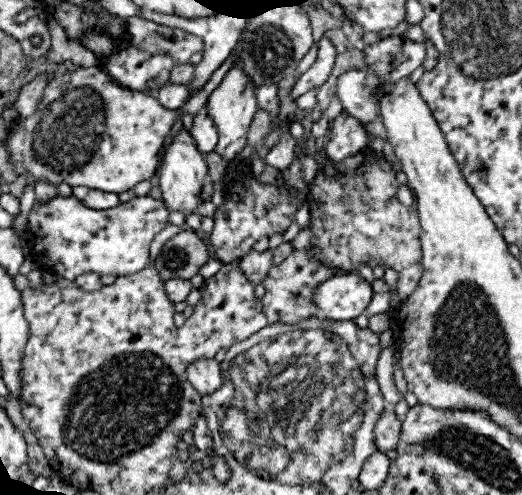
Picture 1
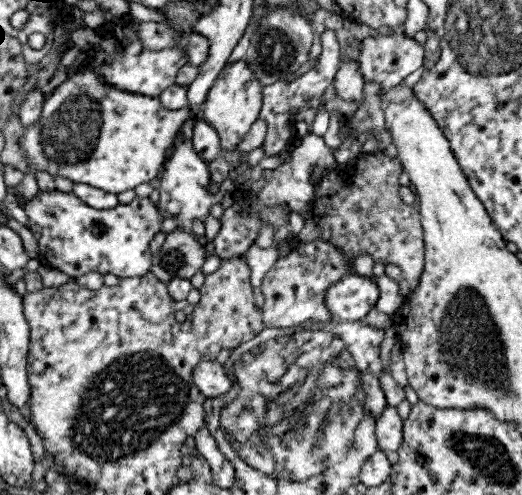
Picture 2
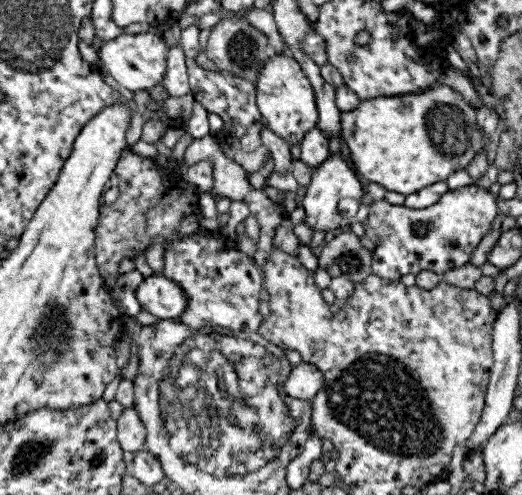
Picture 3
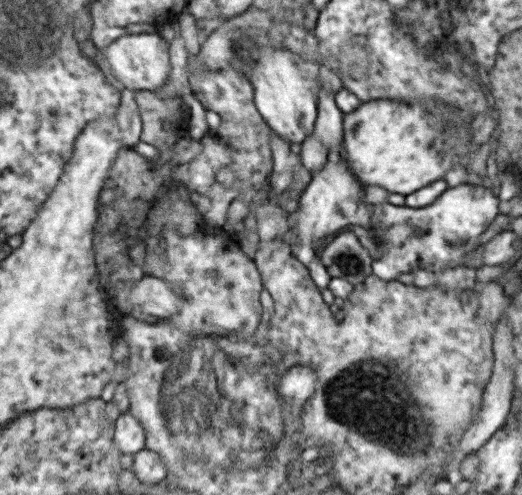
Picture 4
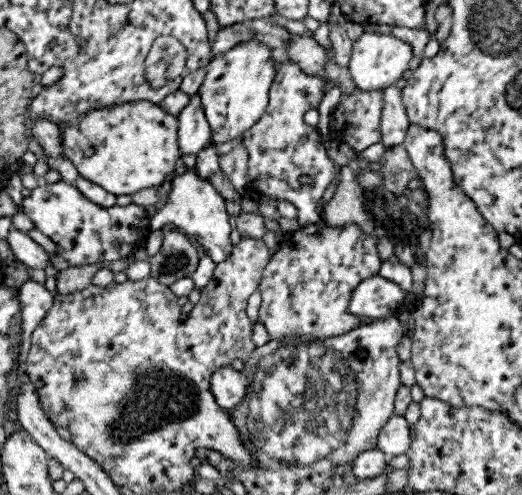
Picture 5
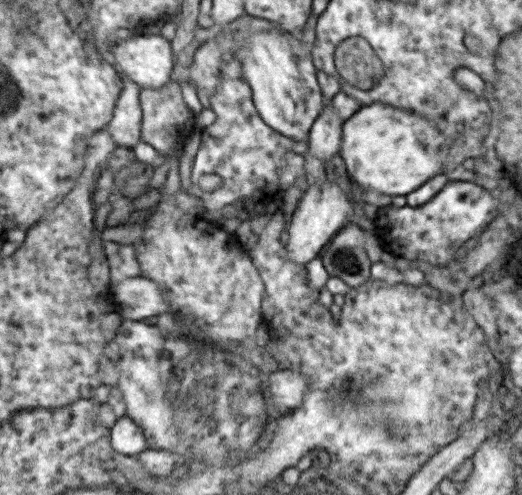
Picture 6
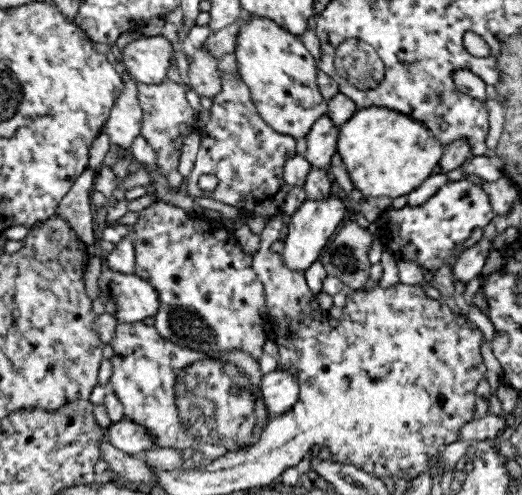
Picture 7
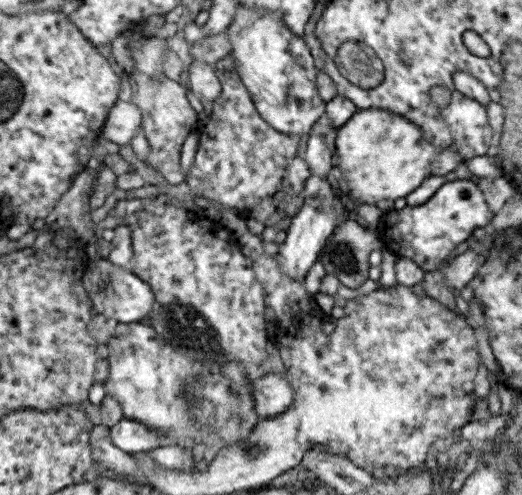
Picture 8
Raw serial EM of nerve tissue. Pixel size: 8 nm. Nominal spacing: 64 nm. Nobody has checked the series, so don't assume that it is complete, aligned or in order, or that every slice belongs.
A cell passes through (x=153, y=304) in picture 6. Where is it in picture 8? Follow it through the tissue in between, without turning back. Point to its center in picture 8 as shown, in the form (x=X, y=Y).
(x=124, y=298)

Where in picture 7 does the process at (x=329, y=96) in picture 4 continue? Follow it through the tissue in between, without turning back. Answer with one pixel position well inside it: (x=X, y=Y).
(x=322, y=140)

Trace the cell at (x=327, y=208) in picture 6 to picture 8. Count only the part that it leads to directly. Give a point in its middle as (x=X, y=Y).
(x=308, y=231)

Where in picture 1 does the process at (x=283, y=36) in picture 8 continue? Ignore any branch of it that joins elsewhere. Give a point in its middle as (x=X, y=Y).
(x=231, y=105)

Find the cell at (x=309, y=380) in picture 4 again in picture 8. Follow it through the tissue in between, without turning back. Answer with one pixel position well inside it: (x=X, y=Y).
(x=272, y=394)

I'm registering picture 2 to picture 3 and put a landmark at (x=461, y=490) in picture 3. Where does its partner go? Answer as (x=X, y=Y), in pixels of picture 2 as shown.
(x=60, y=490)

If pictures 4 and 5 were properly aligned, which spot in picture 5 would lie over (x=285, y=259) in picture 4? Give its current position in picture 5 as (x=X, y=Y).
(x=236, y=259)

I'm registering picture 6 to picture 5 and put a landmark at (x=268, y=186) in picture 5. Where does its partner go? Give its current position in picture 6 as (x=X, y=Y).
(x=253, y=186)

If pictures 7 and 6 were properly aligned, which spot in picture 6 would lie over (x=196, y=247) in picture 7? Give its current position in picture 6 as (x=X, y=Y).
(x=196, y=247)

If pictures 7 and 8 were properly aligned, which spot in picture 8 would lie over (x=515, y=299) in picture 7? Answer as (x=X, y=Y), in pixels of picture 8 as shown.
(x=515, y=299)

